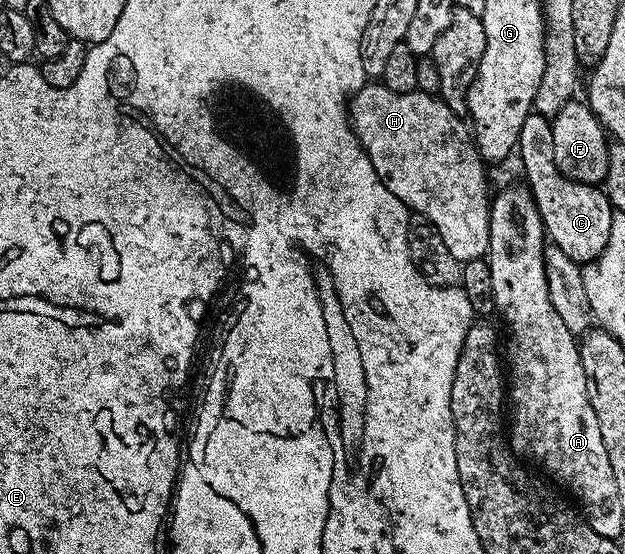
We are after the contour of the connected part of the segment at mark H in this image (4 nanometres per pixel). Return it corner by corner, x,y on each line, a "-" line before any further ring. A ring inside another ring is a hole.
368,82
352,95
351,101
347,107
348,118
352,125
352,130
356,134
356,143
363,148
364,154
370,158
378,178
387,186
396,199
408,207
413,213
423,214
432,221
432,225
442,234
442,242
446,242
446,247
450,249
450,254
458,258
461,262
465,260
482,260
487,257
488,243
490,242
490,191
488,192
488,176
484,173
486,162
480,157
480,151
476,149
476,141
469,125
450,106
446,106
439,96
427,96
424,92
395,92
387,88
383,82

